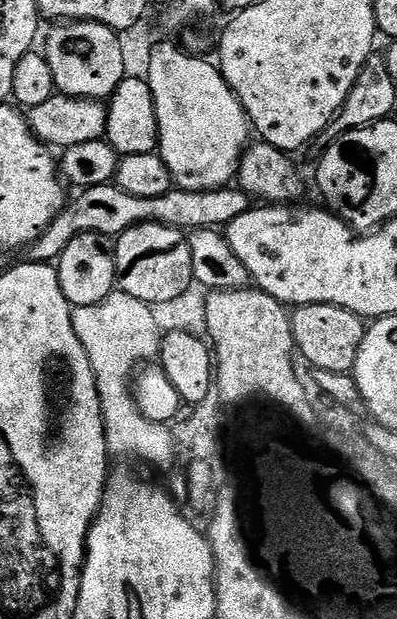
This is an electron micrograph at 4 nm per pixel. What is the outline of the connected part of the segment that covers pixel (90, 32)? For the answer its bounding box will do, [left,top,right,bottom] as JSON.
[42,21,126,102]

